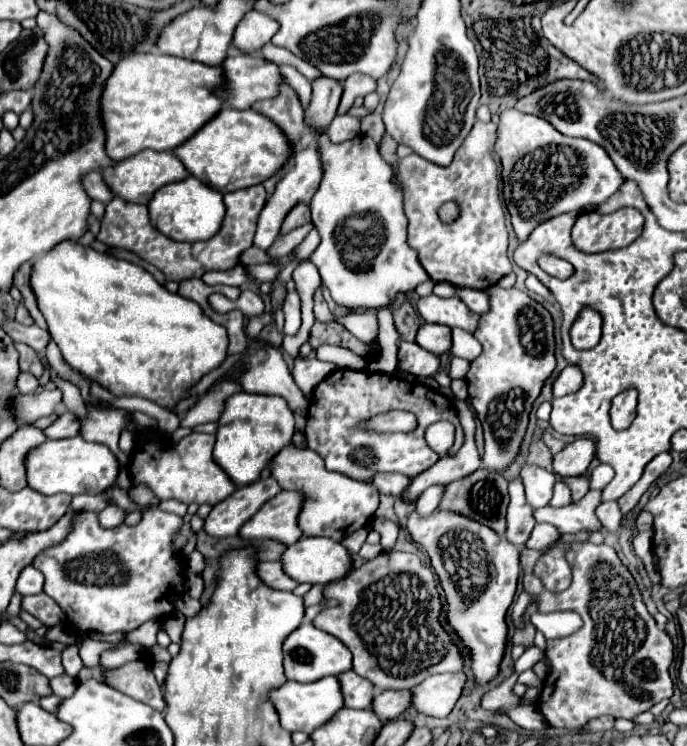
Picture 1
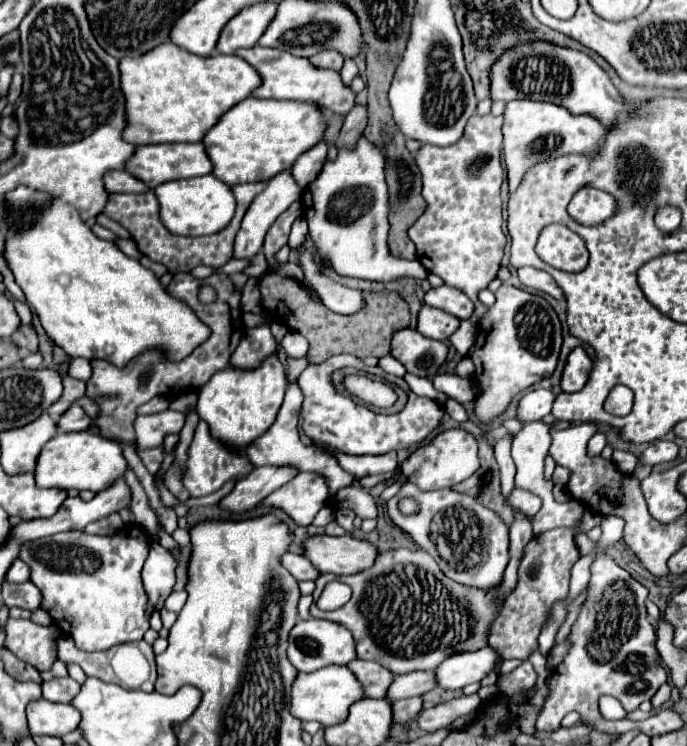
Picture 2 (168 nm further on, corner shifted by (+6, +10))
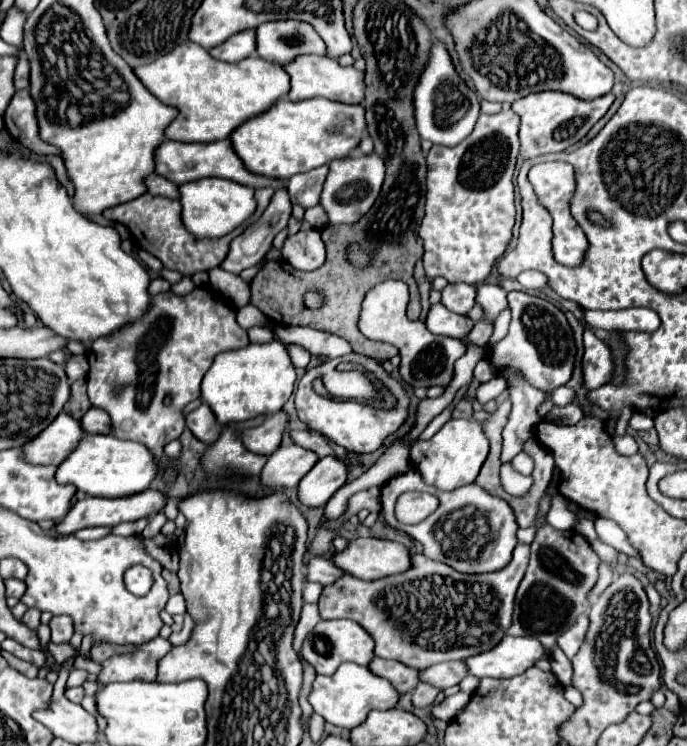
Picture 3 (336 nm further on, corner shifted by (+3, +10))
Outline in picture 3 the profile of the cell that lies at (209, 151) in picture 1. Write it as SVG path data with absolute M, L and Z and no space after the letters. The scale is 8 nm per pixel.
M281 98L265 114L241 124L231 134L231 142L239 158L255 174L289 180L299 172L319 168L335 158L347 158L359 146L365 130L365 108L361 104L343 104L325 98L301 102Z

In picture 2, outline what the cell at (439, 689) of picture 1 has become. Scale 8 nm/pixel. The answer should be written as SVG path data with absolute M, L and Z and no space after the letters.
M486 646L476 652L462 652L446 658L436 670L436 684L442 690L462 690L472 682L480 682L496 664L498 654Z

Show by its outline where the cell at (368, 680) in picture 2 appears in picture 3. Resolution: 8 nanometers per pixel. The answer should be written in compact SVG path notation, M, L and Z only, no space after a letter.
M373 658L373 662L369 664L369 670L381 678L387 678L401 694L405 692L413 692L415 686L419 684L419 670L409 668L401 662L395 660L381 660L381 658Z

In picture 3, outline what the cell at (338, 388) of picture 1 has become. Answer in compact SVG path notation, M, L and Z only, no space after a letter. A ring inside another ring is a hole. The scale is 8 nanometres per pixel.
M349 354L349 356L343 356L343 358L327 360L325 364L317 366L317 368L309 368L307 374L301 378L299 388L297 388L297 394L295 394L295 408L297 408L299 420L301 420L303 424L307 424L307 428L325 434L327 438L331 438L335 444L343 446L345 450L349 450L349 452L359 452L359 454L379 450L379 448L383 446L383 440L385 440L389 434L397 432L399 426L405 422L405 418L407 418L407 406L409 406L409 398L407 398L407 394L405 394L405 388L403 388L397 380L393 380L375 360L365 358L365 356L361 356L361 354ZM339 362L363 364L363 368L367 368L369 372L373 372L375 378L377 378L385 388L389 388L389 392L395 396L395 400L397 400L395 408L391 408L391 410L387 410L387 408L375 408L375 406L361 404L361 402L355 402L355 400L335 400L335 398L323 398L323 396L315 394L315 390L311 388L313 378L321 376L321 368L327 368L329 364L339 364Z

